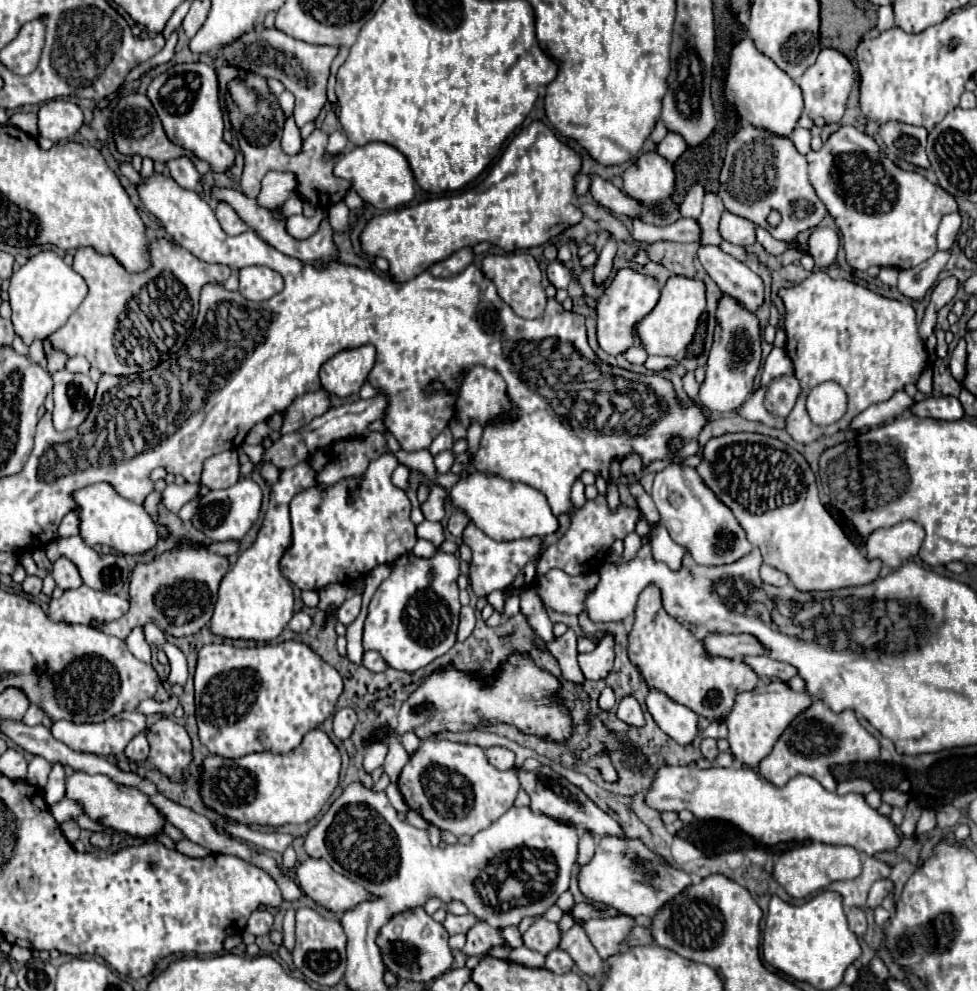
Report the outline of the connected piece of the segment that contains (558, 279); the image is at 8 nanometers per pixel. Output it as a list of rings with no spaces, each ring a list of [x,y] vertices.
[[[554,260],[554,262],[548,264],[546,276],[548,276],[550,284],[554,284],[556,288],[566,288],[570,284],[570,280],[572,280],[570,270],[562,262],[558,262],[558,260]]]

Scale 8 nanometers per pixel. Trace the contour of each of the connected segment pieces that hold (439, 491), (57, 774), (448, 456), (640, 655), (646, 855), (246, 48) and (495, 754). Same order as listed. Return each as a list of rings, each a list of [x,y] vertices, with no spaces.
[[[432,482],[428,500],[420,506],[424,518],[430,522],[440,522],[444,518],[444,500],[446,500],[446,490],[438,482]]]
[[[52,764],[48,784],[44,786],[44,798],[48,804],[56,804],[66,796],[66,772],[62,764]]]
[[[444,450],[444,452],[440,452],[440,454],[434,456],[434,466],[436,466],[438,474],[450,472],[452,464],[454,464],[454,452],[452,450]]]
[[[648,586],[644,588],[644,592],[640,594],[638,602],[635,608],[635,621],[628,634],[628,656],[630,656],[630,662],[640,670],[642,678],[646,680],[648,688],[652,690],[660,690],[664,692],[668,698],[672,698],[674,702],[690,708],[692,712],[696,712],[698,716],[706,716],[708,720],[724,720],[732,706],[734,706],[734,700],[740,692],[746,692],[746,690],[754,690],[756,684],[758,684],[758,674],[748,668],[742,660],[728,660],[728,658],[718,658],[718,656],[708,656],[704,652],[704,644],[702,640],[694,638],[692,632],[688,628],[684,628],[676,618],[672,618],[664,608],[662,608],[662,602],[660,602],[660,592],[656,586]]]
[[[614,836],[598,840],[592,862],[580,866],[578,874],[578,886],[586,898],[594,902],[604,902],[630,916],[644,914],[650,918],[656,916],[664,904],[668,904],[674,896],[678,896],[678,892],[682,892],[690,884],[690,874],[666,864],[656,852],[646,848],[640,840],[620,840]]]
[[[262,28],[260,32],[250,30],[240,36],[236,42],[222,50],[222,56],[228,64],[234,64],[246,72],[256,72],[266,78],[278,78],[286,90],[296,96],[296,124],[302,128],[306,122],[312,122],[326,104],[326,82],[330,74],[330,64],[338,54],[336,46],[314,46],[300,42],[276,28]]]
[[[492,746],[486,748],[486,758],[490,760],[490,764],[494,764],[498,770],[512,770],[514,768],[514,752],[502,746]]]

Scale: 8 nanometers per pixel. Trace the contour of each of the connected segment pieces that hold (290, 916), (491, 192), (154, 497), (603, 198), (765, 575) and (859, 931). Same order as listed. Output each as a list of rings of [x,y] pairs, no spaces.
[[[290,908],[290,910],[286,910],[286,916],[284,916],[284,946],[288,948],[288,950],[292,950],[294,948],[294,908]]]
[[[532,122],[528,128],[522,128],[512,138],[512,142],[506,146],[504,154],[492,166],[488,176],[474,188],[454,196],[442,196],[426,200],[418,206],[406,206],[392,210],[388,214],[374,216],[372,220],[368,220],[368,224],[360,234],[360,246],[370,256],[386,258],[390,264],[392,280],[400,284],[422,274],[432,264],[444,260],[456,250],[476,246],[480,242],[490,242],[506,252],[542,246],[568,226],[578,224],[582,220],[580,208],[574,206],[574,176],[578,174],[578,170],[580,170],[580,156],[572,148],[562,144],[546,124]]]
[[[150,492],[148,496],[146,496],[146,500],[144,500],[144,508],[146,508],[146,512],[152,516],[152,520],[158,520],[158,504],[162,502],[162,492]]]
[[[596,174],[590,176],[590,194],[598,204],[606,206],[614,214],[636,214],[636,216],[640,216],[644,212],[640,202],[626,196],[612,182],[608,182]]]
[[[764,564],[760,568],[760,576],[762,576],[762,580],[766,584],[772,584],[772,586],[786,586],[790,582],[790,578],[784,572],[780,572],[780,570],[776,570],[776,568],[768,566],[768,564]]]
[[[850,908],[848,926],[858,938],[862,938],[866,934],[866,916],[864,916],[864,912],[860,908]]]

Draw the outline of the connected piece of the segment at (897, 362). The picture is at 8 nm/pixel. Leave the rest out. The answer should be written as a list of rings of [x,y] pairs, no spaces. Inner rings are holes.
[[[814,272],[804,282],[800,282],[800,286],[780,290],[780,296],[786,306],[786,336],[788,336],[786,354],[792,360],[794,376],[800,382],[800,396],[796,400],[796,406],[786,418],[786,432],[796,442],[810,444],[822,436],[844,430],[852,422],[852,418],[864,412],[870,404],[888,400],[894,392],[904,390],[906,384],[916,384],[922,370],[928,366],[928,352],[926,352],[924,342],[918,336],[916,312],[908,302],[884,298],[854,282],[832,280],[826,272]],[[826,380],[832,380],[844,388],[844,392],[848,394],[848,410],[842,420],[830,426],[816,426],[806,412],[806,396],[814,386]]]

